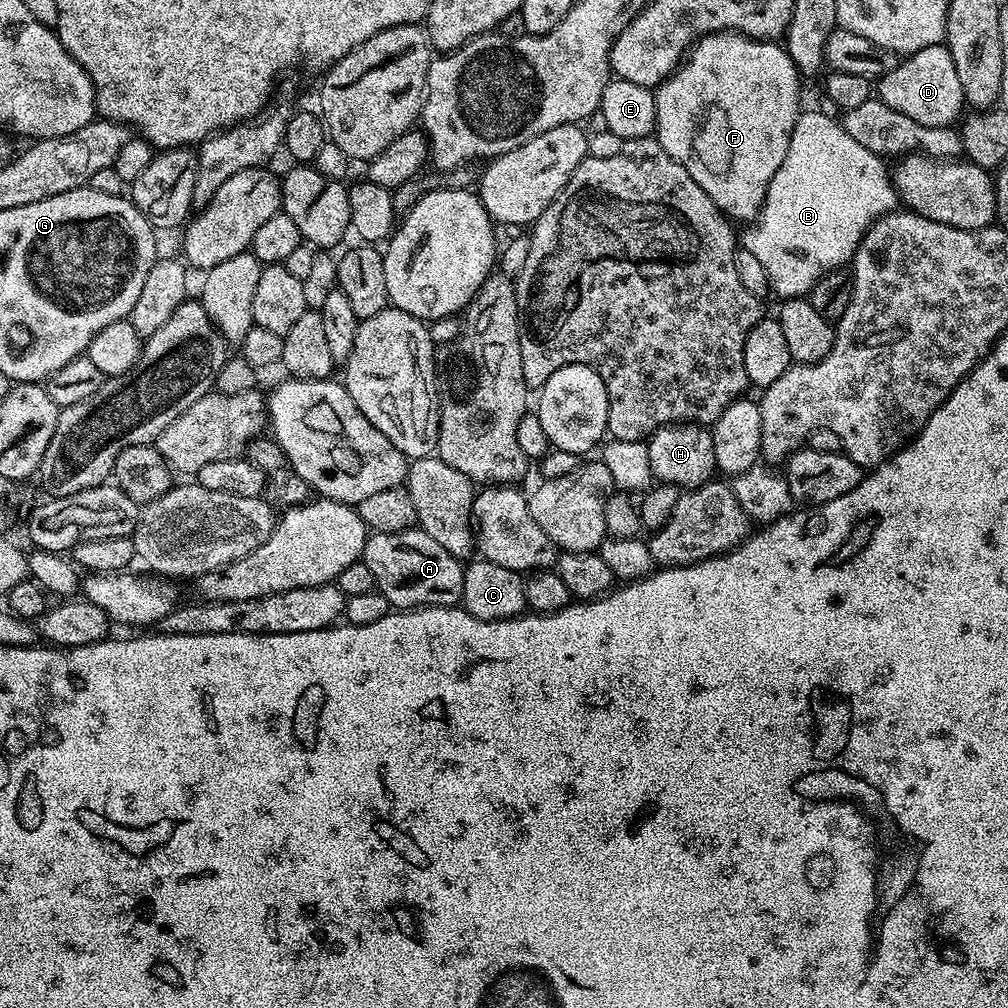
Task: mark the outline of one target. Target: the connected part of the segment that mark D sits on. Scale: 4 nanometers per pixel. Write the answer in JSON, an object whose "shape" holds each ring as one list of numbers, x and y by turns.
{"shape":[[943,43,905,55,890,74,879,77,878,99,890,110,898,110,898,114,922,122,922,126,953,127,966,108,962,82,958,82,958,70,954,70,954,58]]}

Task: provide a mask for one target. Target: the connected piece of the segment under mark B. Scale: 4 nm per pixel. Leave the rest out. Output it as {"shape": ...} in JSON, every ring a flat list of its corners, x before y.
{"shape":[[818,110,801,111,794,134,790,134,790,150,786,150,786,162,778,166,770,186,766,190,760,215,754,223,742,232,742,246,755,254,758,262,768,275,768,287,780,298,804,298,819,280,828,272,843,269,856,254,864,231,879,216,897,207,896,187,892,184,889,169,884,169,885,161,875,156,866,146,854,142,846,134,843,123]]}

